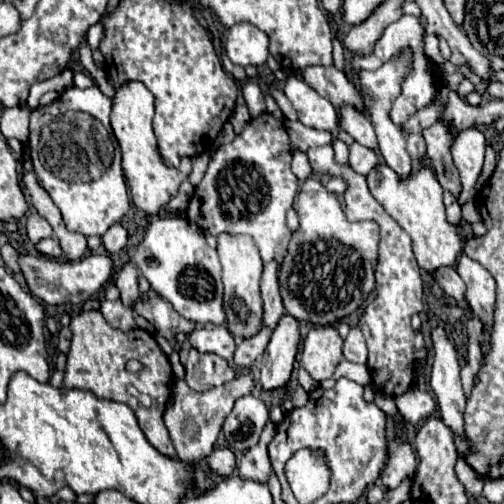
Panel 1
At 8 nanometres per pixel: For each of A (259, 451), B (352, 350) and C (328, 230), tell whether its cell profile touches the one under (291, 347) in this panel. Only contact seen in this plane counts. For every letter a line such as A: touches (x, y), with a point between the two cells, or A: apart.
A: apart
B: apart
C: touches (293, 318)

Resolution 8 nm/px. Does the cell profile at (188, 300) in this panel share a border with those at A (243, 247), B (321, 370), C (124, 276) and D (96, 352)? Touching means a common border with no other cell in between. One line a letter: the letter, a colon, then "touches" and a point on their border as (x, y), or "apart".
A: touches (222, 284)
B: apart
C: touches (136, 266)
D: apart

